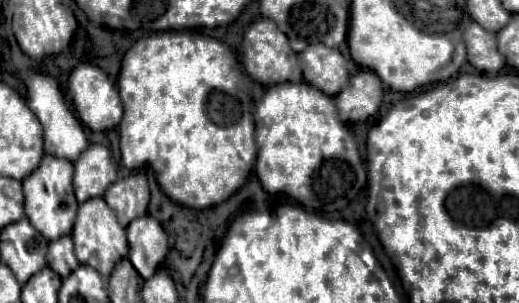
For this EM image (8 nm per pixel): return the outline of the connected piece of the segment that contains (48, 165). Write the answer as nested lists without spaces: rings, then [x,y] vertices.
[[[45,154],[43,162],[23,180],[23,194],[25,194],[25,216],[29,222],[47,238],[55,240],[63,234],[69,234],[75,222],[77,214],[77,200],[71,186],[73,178],[73,162],[67,162],[65,158],[55,158]]]

